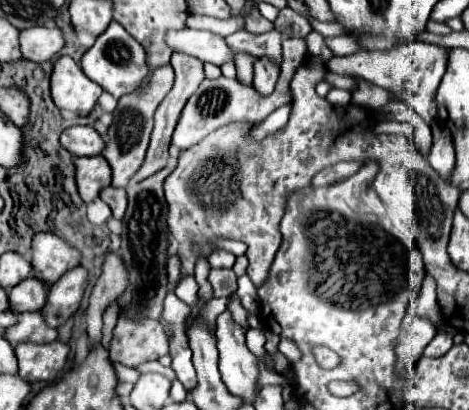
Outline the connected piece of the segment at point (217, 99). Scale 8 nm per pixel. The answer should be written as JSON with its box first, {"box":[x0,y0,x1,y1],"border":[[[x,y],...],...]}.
{"box":[171,39,307,149],"border":[[[285,39],[283,41],[283,65],[281,65],[281,75],[279,81],[275,85],[275,91],[271,95],[259,95],[257,89],[253,85],[243,85],[237,77],[227,79],[227,77],[219,77],[215,81],[205,79],[199,89],[191,95],[191,99],[187,101],[181,119],[175,127],[173,139],[171,143],[177,149],[185,149],[191,147],[195,143],[199,143],[205,135],[209,135],[211,131],[215,131],[221,125],[233,123],[233,121],[251,121],[251,123],[261,123],[267,115],[271,115],[277,107],[285,105],[291,101],[291,79],[297,71],[299,65],[303,65],[307,61],[307,43],[305,39]]]}

